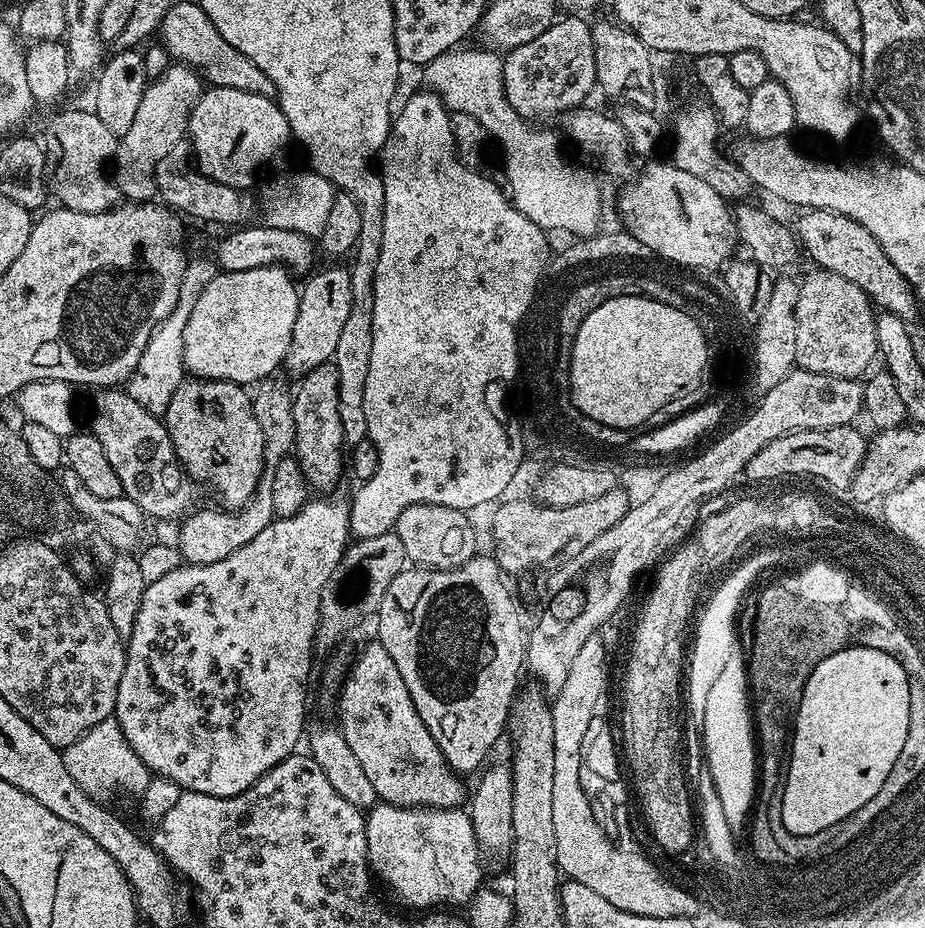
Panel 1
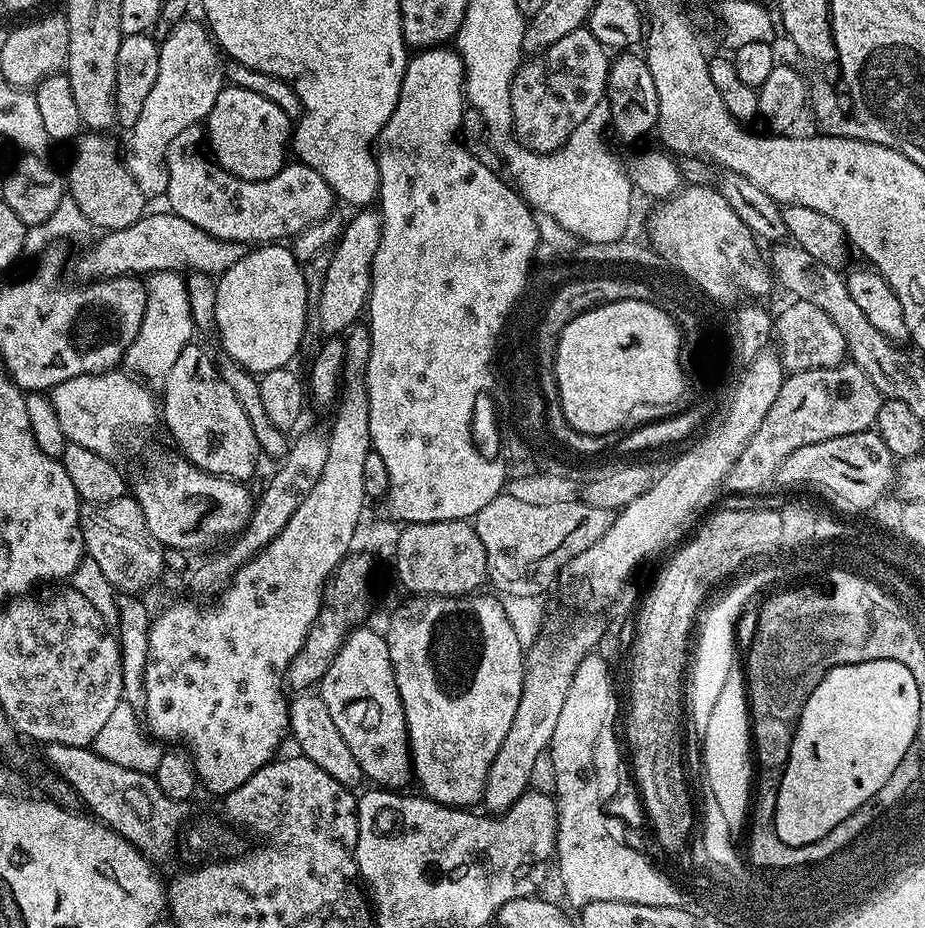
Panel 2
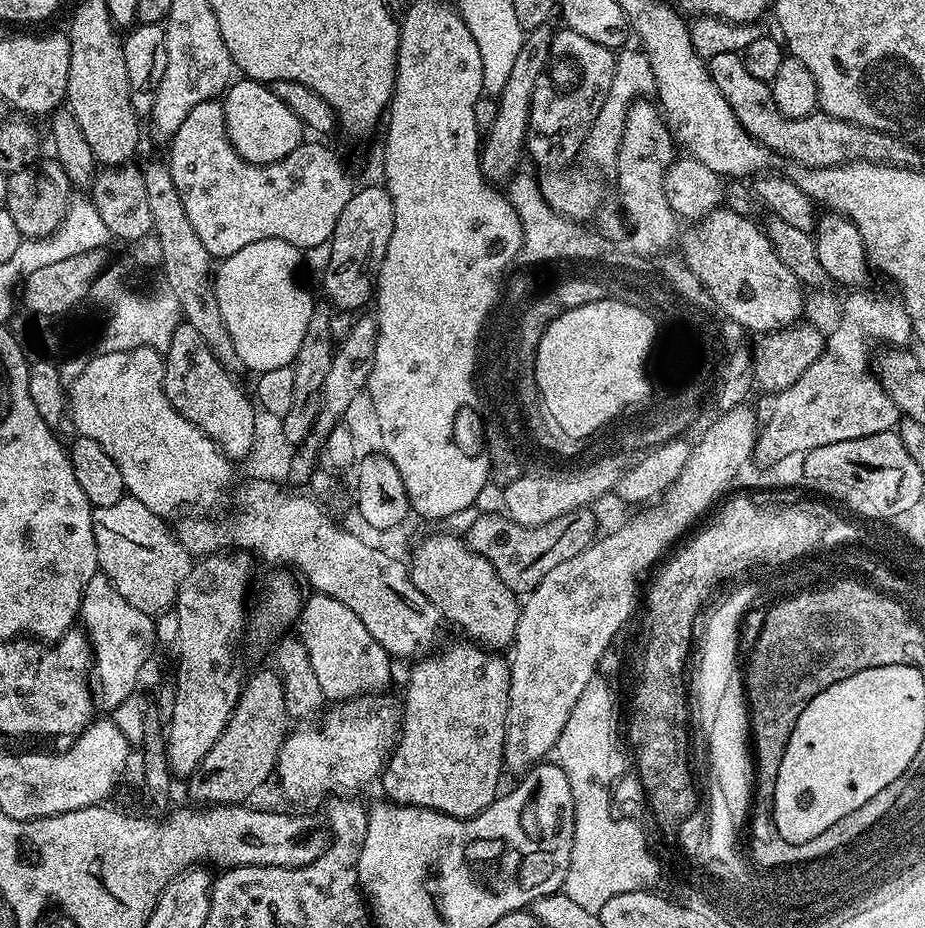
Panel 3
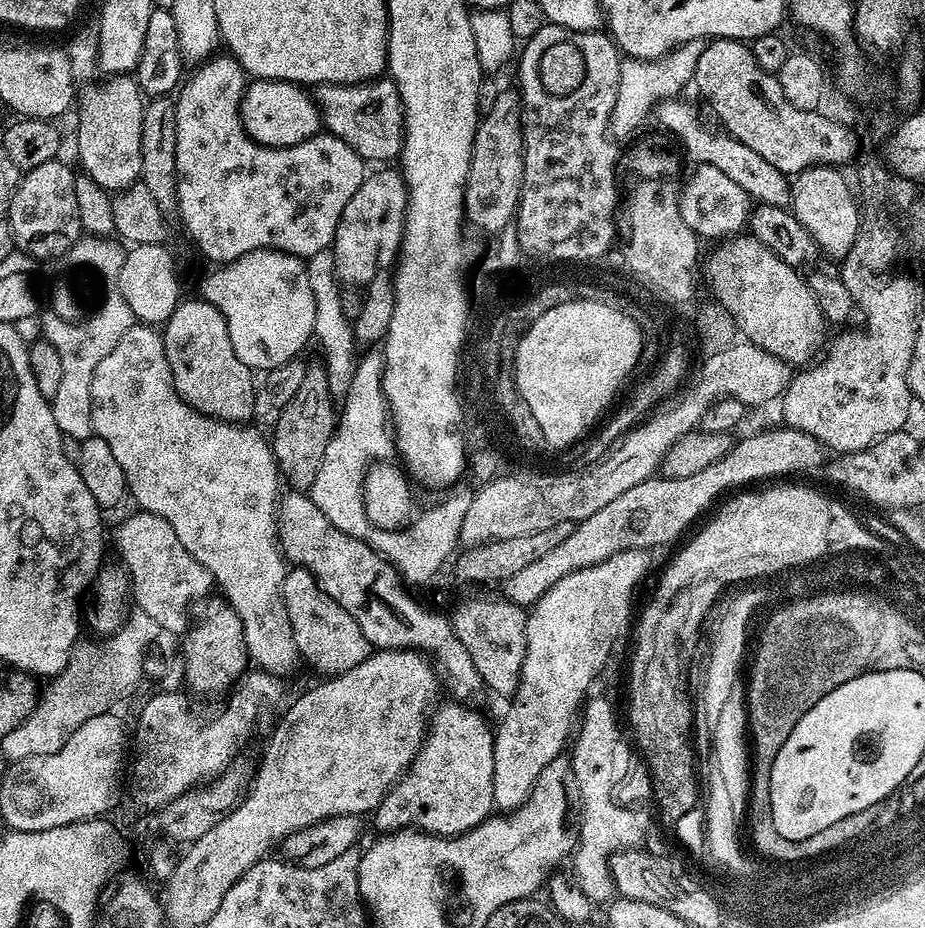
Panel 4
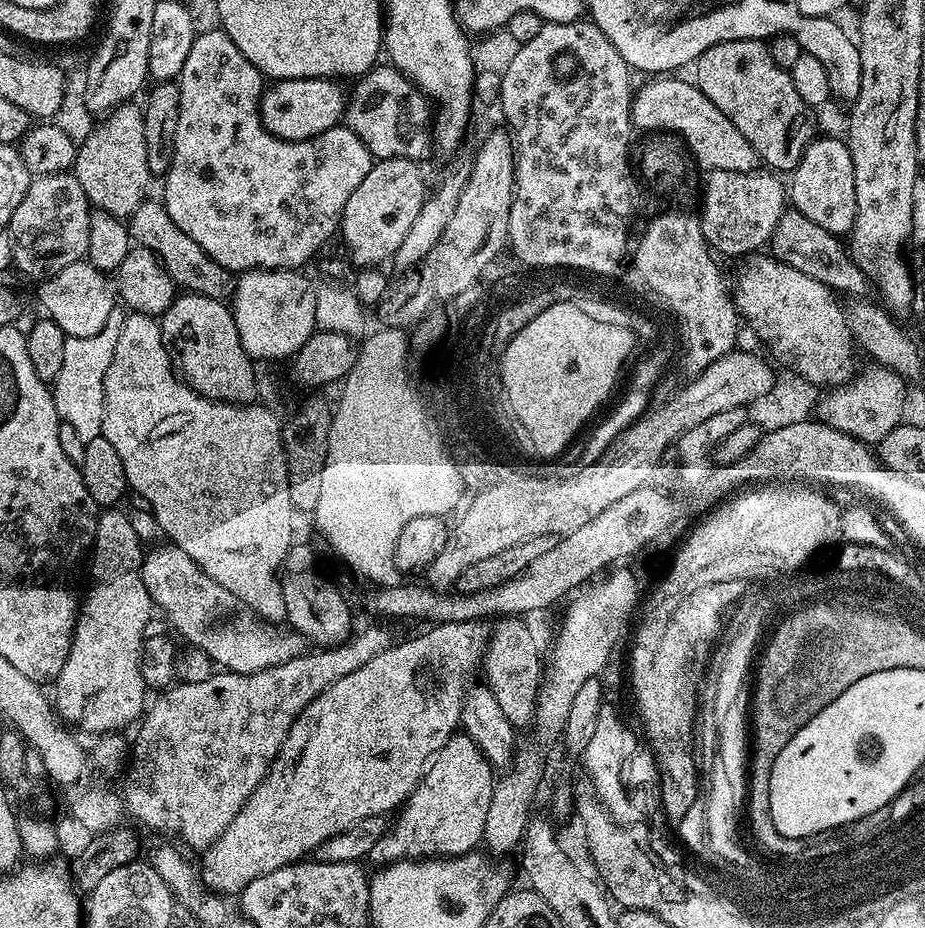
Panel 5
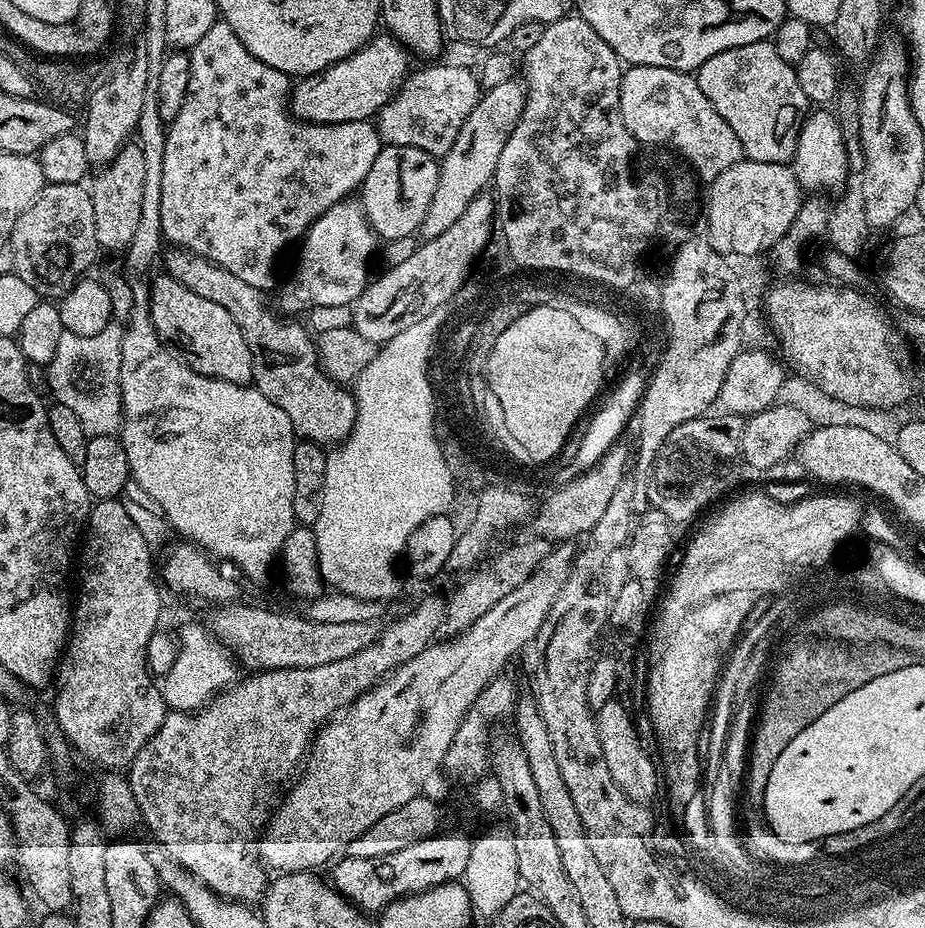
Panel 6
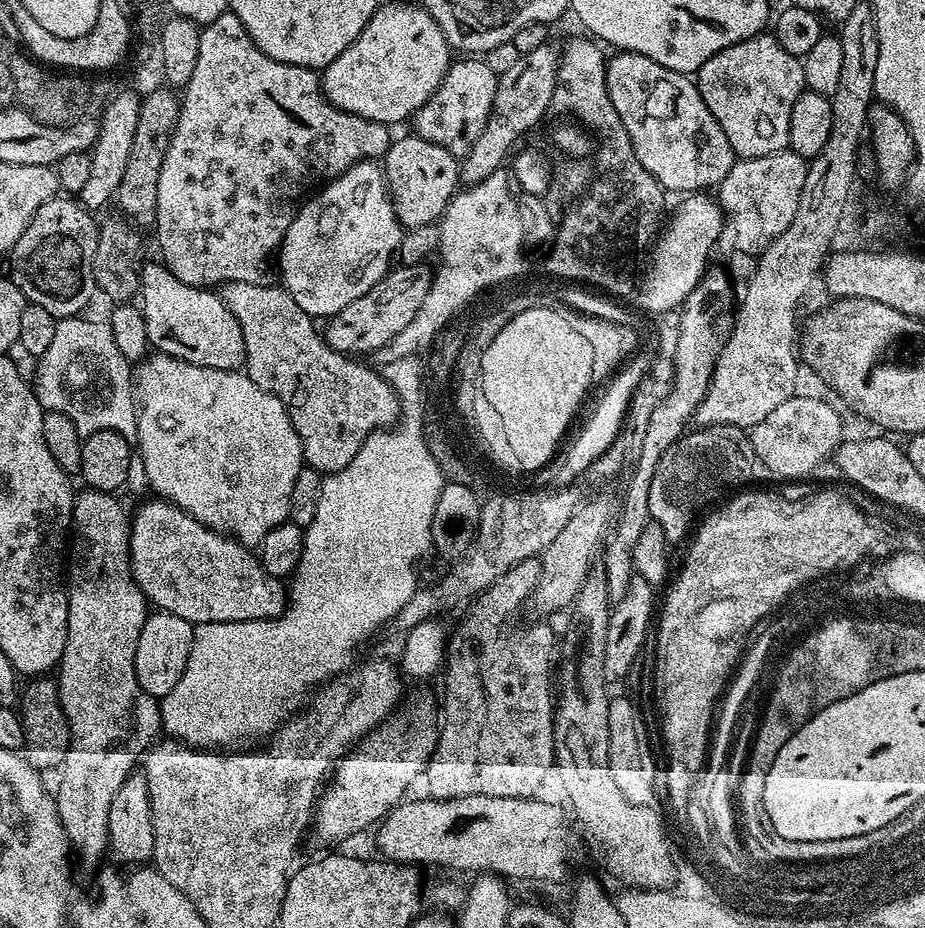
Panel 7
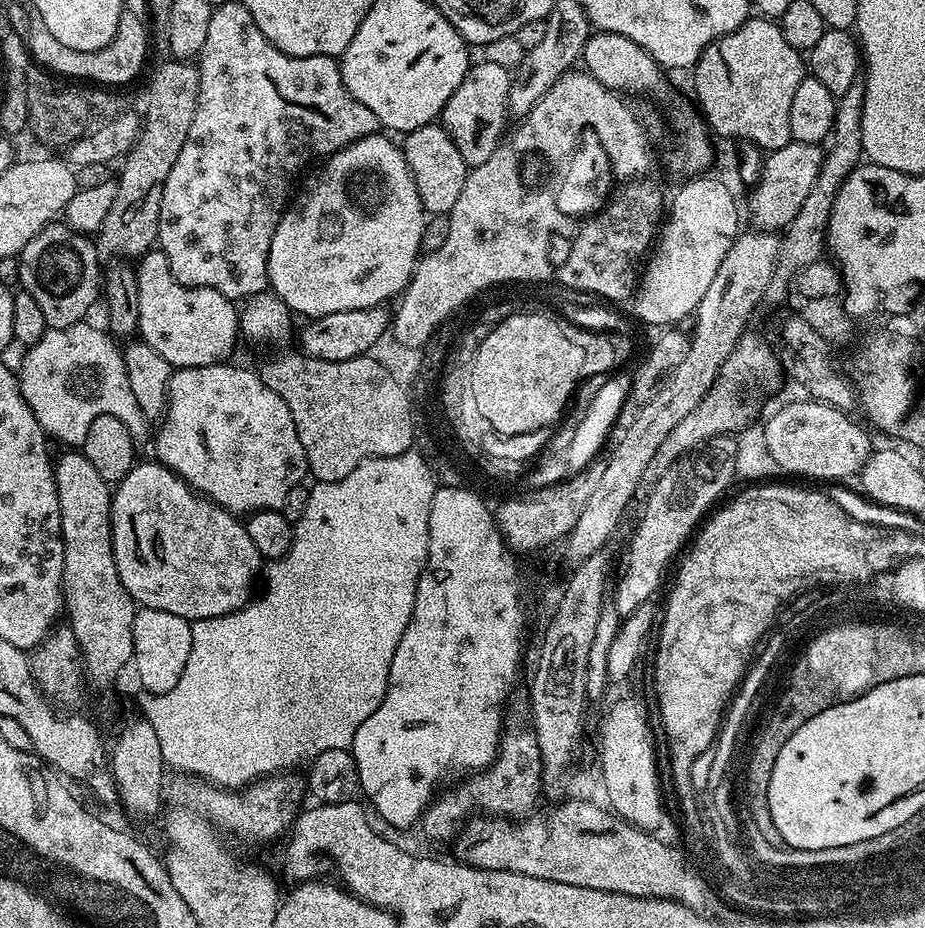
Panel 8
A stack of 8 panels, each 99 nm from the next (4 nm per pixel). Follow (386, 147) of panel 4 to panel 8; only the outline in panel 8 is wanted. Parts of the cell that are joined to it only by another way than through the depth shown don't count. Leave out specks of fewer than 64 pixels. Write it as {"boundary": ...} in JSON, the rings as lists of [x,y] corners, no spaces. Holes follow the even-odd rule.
{"boundary":[[[481,59],[477,64],[473,63],[469,67],[466,78],[462,78],[462,86],[458,86],[458,90],[454,90],[454,94],[450,94],[450,102],[446,102],[446,106],[440,111],[439,123],[450,134],[454,146],[458,146],[458,150],[464,161],[468,163],[469,169],[482,166],[482,162],[489,160],[490,154],[494,154],[496,147],[505,139],[506,128],[504,132],[504,126],[508,120],[510,121],[508,95],[510,94],[512,78],[513,73],[509,69]]]}

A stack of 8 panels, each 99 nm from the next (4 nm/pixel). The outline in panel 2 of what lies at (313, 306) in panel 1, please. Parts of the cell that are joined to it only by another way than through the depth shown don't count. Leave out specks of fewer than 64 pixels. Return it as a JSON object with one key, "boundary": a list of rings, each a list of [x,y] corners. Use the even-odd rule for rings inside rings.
{"boundary":[[[360,210],[356,217],[344,228],[340,241],[331,249],[329,269],[326,270],[326,282],[323,283],[322,298],[317,308],[315,323],[332,338],[347,333],[348,329],[361,319],[368,303],[368,293],[372,290],[372,263],[378,250],[382,222],[376,210]]]}

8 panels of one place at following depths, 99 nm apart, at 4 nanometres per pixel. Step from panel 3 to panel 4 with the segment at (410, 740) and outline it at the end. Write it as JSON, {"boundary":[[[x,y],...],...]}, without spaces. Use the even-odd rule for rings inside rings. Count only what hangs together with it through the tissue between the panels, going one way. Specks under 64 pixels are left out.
{"boundary":[[[451,703],[435,709],[420,753],[376,808],[377,833],[419,830],[432,836],[460,836],[493,815],[493,729],[475,707]]]}

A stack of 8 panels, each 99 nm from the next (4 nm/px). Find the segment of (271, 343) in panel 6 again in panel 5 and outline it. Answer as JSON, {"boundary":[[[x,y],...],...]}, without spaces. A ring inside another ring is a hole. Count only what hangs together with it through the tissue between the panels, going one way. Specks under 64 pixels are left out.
{"boundary":[[[146,198],[134,210],[134,214],[127,217],[128,235],[137,245],[148,248],[161,262],[161,266],[169,272],[170,278],[176,283],[177,289],[193,296],[209,296],[212,300],[223,301],[230,292],[230,276],[190,234],[182,234],[178,226],[174,226],[174,218],[164,209],[159,199]]]}

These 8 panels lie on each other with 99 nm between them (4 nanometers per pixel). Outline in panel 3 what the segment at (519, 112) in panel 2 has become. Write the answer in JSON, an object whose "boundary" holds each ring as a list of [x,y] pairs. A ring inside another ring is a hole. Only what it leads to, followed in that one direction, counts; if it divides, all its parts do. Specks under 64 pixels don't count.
{"boundary":[[[565,27],[561,32],[557,31],[552,37],[550,45],[551,51],[560,56],[565,56],[568,60],[573,60],[580,67],[580,81],[573,88],[568,88],[565,92],[559,92],[552,84],[541,83],[534,90],[532,95],[532,105],[528,114],[528,138],[526,141],[526,152],[540,168],[545,168],[544,173],[539,173],[538,181],[541,188],[542,198],[558,214],[567,219],[577,222],[588,222],[592,216],[595,217],[598,212],[596,208],[596,184],[588,176],[583,176],[580,172],[556,172],[559,168],[564,168],[577,155],[582,152],[584,139],[588,137],[590,126],[594,118],[598,118],[598,110],[602,110],[602,102],[610,94],[610,82],[614,82],[614,62],[616,61],[616,52],[606,46],[598,46],[598,42],[590,42],[590,38],[585,38],[583,34],[578,34],[574,30]]]}

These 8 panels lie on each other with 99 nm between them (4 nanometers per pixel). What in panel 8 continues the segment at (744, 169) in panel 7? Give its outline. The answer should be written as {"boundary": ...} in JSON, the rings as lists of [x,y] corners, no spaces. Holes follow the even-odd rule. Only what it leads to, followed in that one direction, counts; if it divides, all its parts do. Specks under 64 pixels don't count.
{"boundary":[[[790,142],[781,148],[773,148],[763,157],[760,166],[760,175],[755,181],[752,193],[748,196],[748,216],[753,220],[755,227],[760,230],[783,230],[788,223],[802,210],[802,202],[806,202],[806,194],[814,186],[818,178],[818,170],[824,161],[825,149],[820,144],[798,144]]]}

